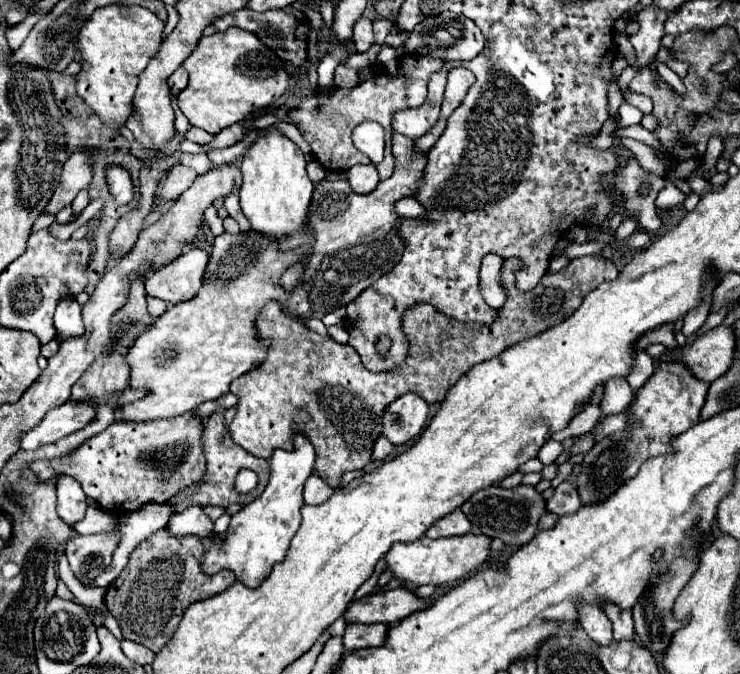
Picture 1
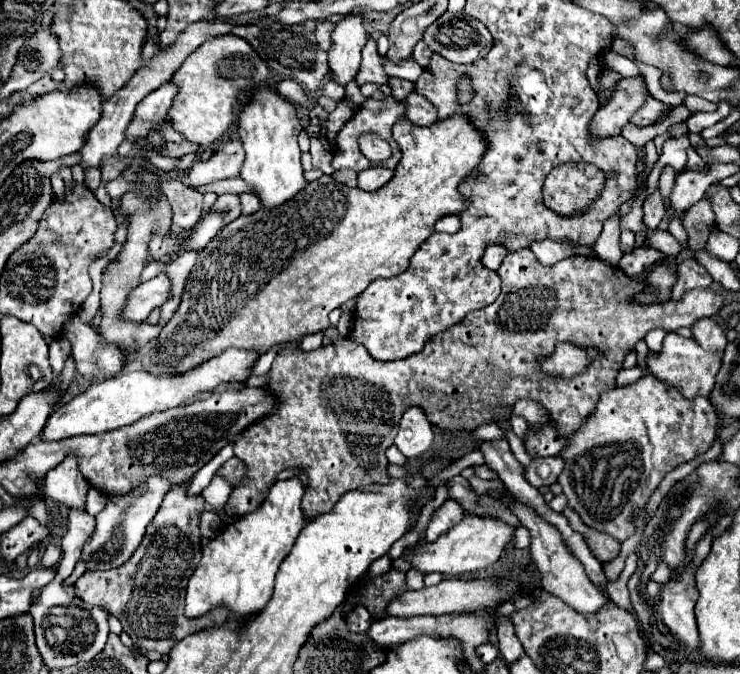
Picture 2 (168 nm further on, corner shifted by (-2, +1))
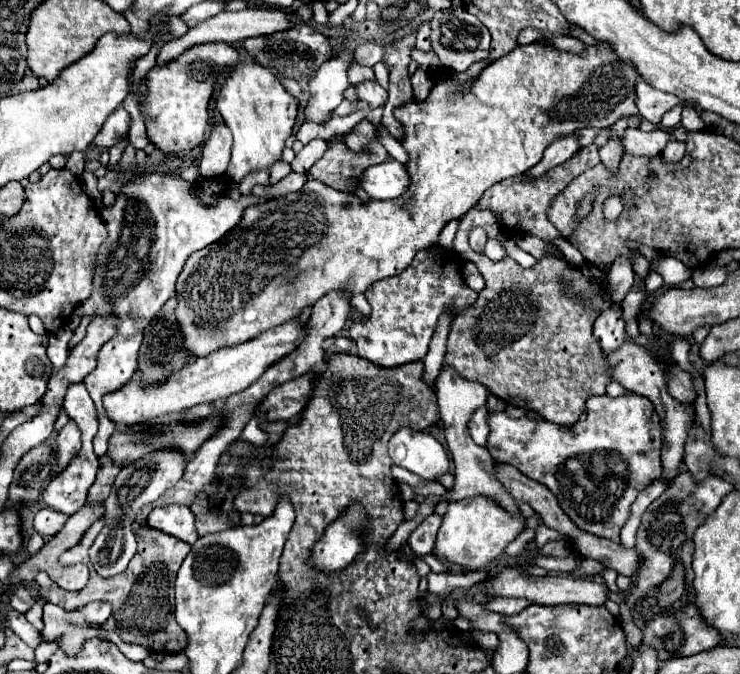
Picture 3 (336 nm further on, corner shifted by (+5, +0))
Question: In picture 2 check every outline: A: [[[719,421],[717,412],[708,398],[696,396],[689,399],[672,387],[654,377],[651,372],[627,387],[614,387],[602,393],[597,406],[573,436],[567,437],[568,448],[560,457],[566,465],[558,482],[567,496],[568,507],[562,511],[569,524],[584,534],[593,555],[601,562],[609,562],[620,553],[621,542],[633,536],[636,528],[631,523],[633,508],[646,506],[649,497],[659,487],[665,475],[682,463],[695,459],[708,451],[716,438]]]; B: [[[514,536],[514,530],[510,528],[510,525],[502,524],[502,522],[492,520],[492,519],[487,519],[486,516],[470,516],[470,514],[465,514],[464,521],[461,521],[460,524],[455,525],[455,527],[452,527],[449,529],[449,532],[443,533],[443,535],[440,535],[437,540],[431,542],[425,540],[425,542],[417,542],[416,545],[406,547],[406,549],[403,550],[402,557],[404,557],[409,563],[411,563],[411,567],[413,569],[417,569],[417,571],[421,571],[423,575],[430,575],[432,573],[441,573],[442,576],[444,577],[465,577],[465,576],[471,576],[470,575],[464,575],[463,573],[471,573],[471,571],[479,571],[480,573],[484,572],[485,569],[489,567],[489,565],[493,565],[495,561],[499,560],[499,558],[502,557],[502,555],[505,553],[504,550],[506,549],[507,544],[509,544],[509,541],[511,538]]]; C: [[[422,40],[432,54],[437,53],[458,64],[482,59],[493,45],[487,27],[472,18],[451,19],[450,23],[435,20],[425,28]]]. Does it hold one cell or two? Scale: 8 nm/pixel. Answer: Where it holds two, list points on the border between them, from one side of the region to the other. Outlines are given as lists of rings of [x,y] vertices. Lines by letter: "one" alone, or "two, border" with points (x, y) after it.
A: two, border (568, 506), (590, 528), (610, 534), (620, 542)
B: one
C: one

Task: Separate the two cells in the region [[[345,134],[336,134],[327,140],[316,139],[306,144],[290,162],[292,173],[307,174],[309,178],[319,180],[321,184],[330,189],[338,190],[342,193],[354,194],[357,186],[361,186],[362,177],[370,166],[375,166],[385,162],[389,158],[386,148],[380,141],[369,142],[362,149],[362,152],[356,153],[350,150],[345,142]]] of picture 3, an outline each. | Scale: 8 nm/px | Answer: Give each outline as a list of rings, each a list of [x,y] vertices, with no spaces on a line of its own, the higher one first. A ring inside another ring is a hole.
[[[336,134],[328,139],[328,147],[326,153],[314,163],[308,170],[309,178],[319,180],[321,184],[328,186],[330,189],[338,190],[342,193],[354,194],[357,186],[361,186],[362,177],[370,166],[375,166],[385,162],[389,158],[386,148],[380,141],[375,140],[369,142],[362,149],[362,152],[356,153],[350,150],[345,142],[345,134]]]
[[[316,139],[312,140],[312,142],[310,141],[309,144],[306,144],[306,146],[296,154],[294,160],[290,162],[292,173],[307,174],[310,167],[326,153],[327,147],[327,140]]]

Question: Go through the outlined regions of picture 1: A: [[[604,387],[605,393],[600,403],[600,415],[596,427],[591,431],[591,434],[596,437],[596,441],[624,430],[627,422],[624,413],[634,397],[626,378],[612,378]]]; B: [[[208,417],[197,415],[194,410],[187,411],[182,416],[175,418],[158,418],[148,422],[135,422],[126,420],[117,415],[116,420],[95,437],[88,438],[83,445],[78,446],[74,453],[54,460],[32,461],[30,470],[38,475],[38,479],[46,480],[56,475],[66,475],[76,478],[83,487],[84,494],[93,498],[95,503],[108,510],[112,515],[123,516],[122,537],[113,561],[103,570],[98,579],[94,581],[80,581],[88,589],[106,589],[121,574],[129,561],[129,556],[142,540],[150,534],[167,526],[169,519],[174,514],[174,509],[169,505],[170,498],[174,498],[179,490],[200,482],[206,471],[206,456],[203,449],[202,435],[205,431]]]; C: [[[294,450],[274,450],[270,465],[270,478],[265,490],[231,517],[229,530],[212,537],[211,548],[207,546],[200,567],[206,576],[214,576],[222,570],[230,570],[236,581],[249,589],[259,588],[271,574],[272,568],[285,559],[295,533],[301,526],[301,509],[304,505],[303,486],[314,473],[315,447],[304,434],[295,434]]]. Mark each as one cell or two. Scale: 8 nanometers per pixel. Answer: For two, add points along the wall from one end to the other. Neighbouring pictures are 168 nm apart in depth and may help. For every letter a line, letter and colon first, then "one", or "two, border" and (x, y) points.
A: two, border (623, 413), (608, 414), (596, 425)
B: two, border (167, 503), (147, 502), (123, 516)
C: one

